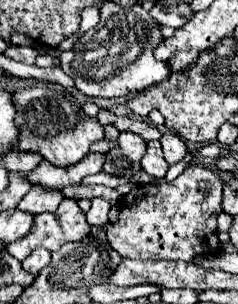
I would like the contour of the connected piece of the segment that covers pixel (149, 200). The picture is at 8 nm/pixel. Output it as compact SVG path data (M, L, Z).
M202 163L188 165L170 183L138 185L120 199L118 221L106 229L108 243L128 259L192 261L192 257L202 253L218 253L216 217L222 211L222 187L218 173Z

